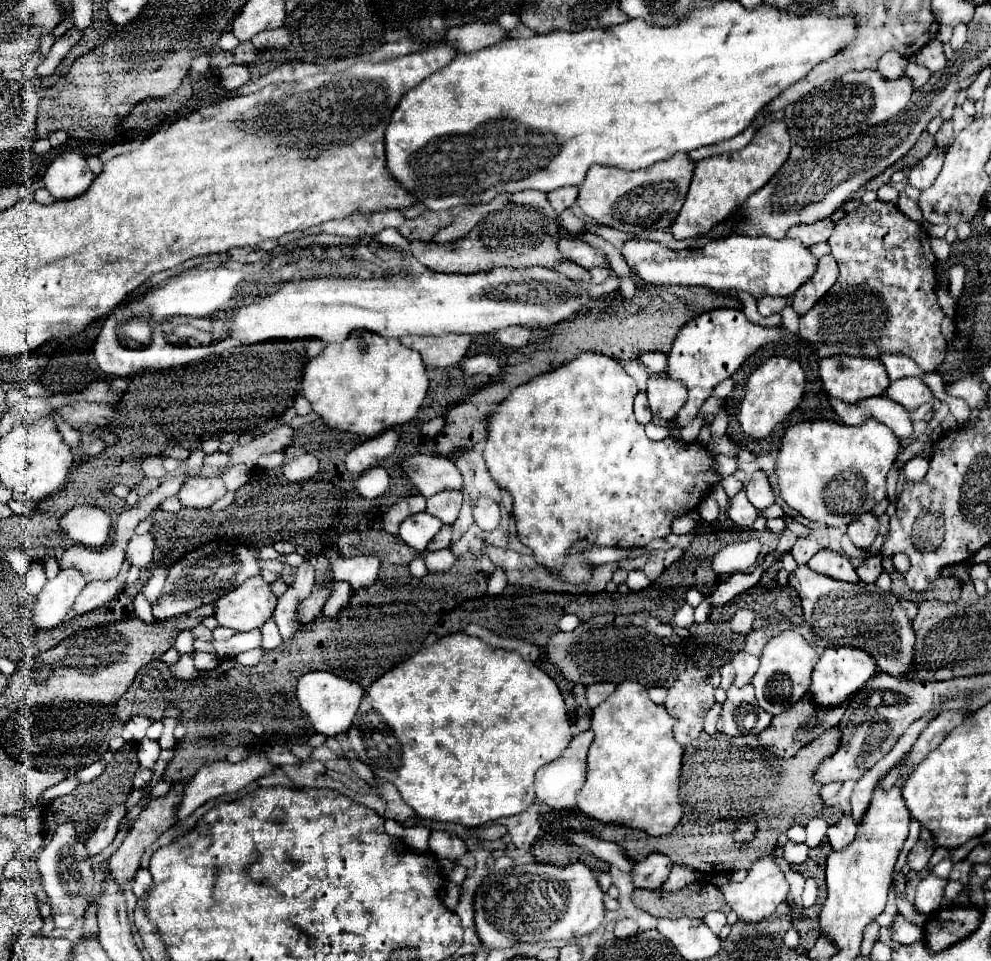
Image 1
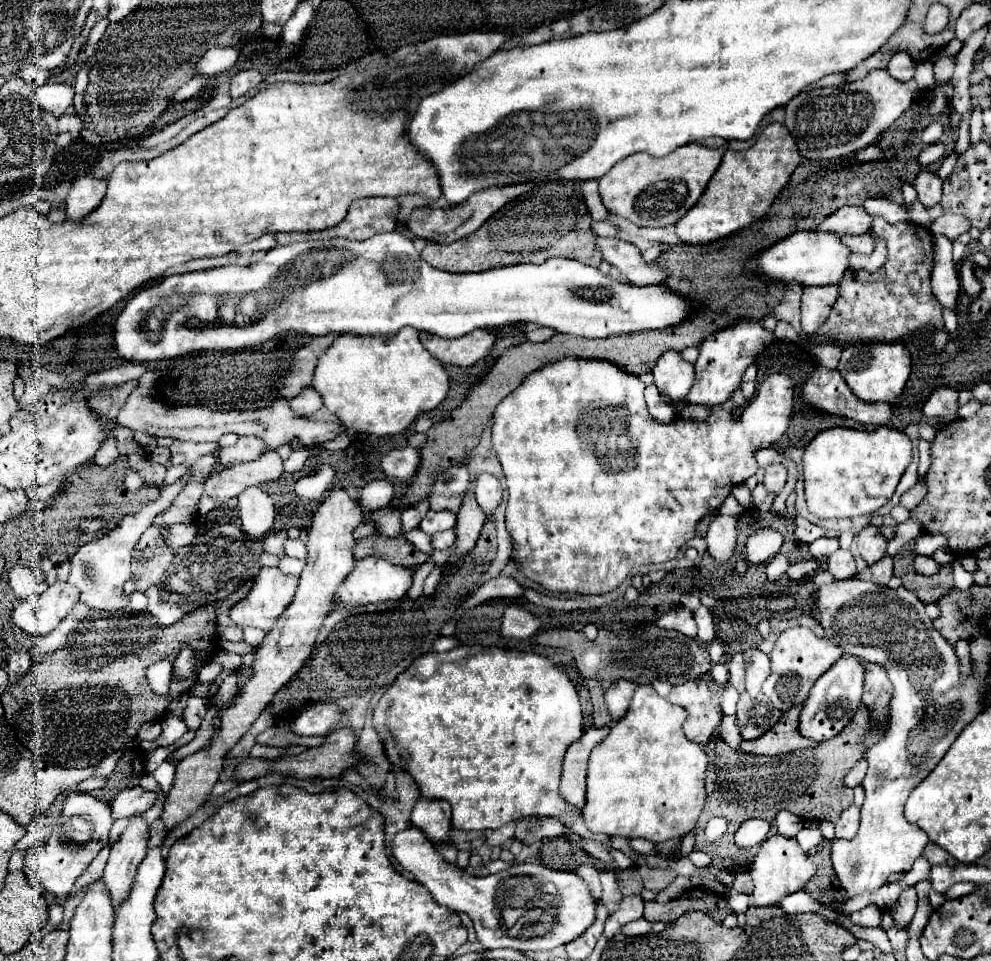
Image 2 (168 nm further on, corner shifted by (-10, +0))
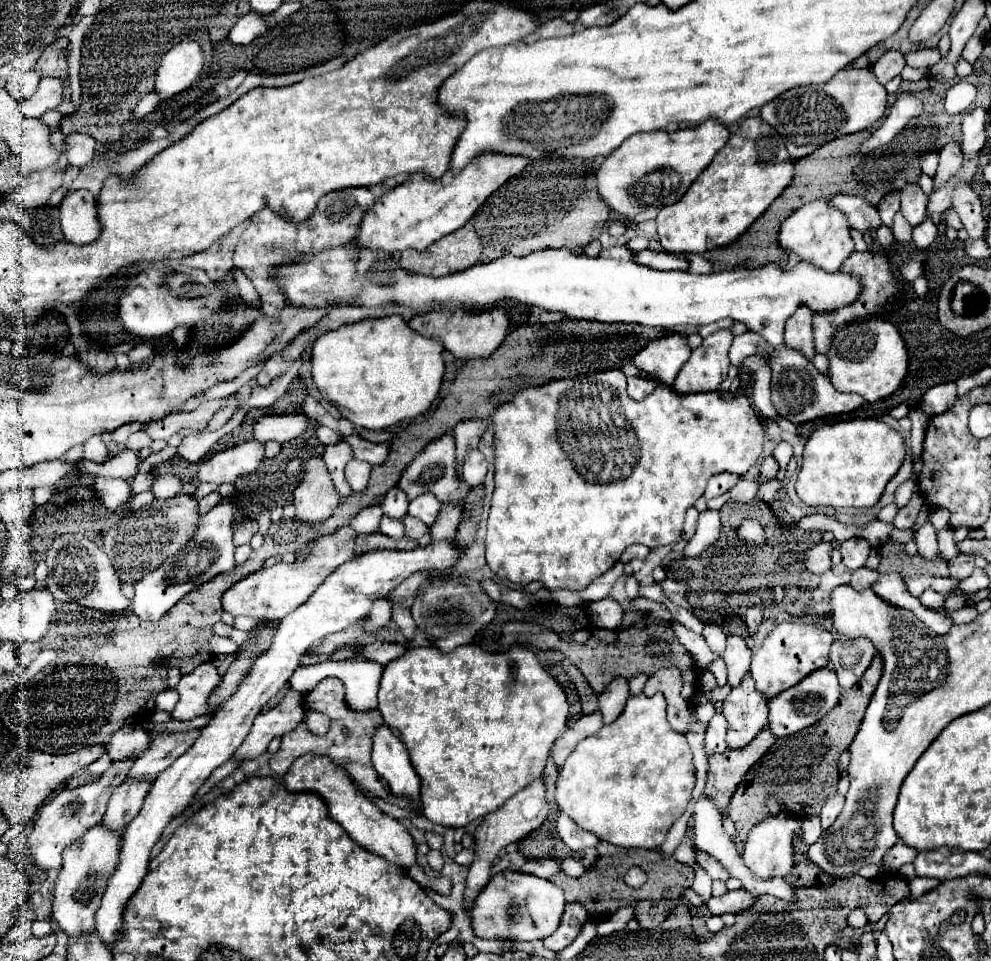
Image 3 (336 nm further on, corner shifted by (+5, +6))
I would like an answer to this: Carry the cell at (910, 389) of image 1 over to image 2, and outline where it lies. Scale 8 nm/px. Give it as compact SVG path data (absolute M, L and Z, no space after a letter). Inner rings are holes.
M946 387L936 389L922 411L926 417L954 417L958 411L958 391Z

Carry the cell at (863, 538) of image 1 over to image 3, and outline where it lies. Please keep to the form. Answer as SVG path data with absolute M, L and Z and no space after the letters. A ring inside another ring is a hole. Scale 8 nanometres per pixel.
M851 537L841 543L841 555L847 569L859 569L865 565L871 551L871 543L863 537Z

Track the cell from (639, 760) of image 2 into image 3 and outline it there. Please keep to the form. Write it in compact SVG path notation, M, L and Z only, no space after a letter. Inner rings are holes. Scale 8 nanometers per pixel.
M643 693L631 695L623 713L613 723L601 727L593 737L583 739L567 757L557 779L557 803L581 829L619 847L655 849L663 843L669 827L685 813L695 787L693 755L685 735L669 727L665 707L667 701L661 693L653 697L645 697Z

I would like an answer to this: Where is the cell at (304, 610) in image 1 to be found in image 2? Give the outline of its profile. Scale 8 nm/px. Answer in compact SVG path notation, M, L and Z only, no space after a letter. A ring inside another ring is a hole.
M334 487L332 493L314 509L312 527L308 531L308 541L306 541L308 563L300 575L300 585L292 601L292 607L288 607L280 615L280 619L276 619L272 631L268 631L264 641L256 647L252 677L240 689L240 693L230 701L230 705L220 713L220 727L214 731L210 743L200 751L184 757L176 765L176 783L162 807L164 827L172 827L176 823L186 821L192 813L196 813L204 805L214 783L218 781L222 763L230 753L230 749L246 735L246 731L260 717L260 713L266 709L272 697L282 689L282 685L286 685L300 671L302 663L308 659L316 635L322 627L322 621L328 617L328 609L332 607L334 591L354 567L352 531L360 523L362 523L360 505L354 499L350 499L348 493L342 491L340 487Z

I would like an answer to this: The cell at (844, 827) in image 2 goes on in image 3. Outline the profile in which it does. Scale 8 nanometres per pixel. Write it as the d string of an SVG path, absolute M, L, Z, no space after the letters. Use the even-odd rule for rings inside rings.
M833 795L833 797L829 797L829 799L825 801L823 811L821 811L821 815L819 815L823 829L829 829L829 827L835 823L835 819L839 817L839 813L841 813L841 809L843 809L843 803L845 803L845 799L843 799L841 795Z

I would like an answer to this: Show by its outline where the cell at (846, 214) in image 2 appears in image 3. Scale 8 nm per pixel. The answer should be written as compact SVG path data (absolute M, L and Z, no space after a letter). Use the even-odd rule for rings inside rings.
M835 195L835 197L829 199L829 205L839 209L847 217L847 223L853 229L859 229L863 233L867 233L869 229L877 229L881 225L877 209L869 201L865 201L861 197Z

